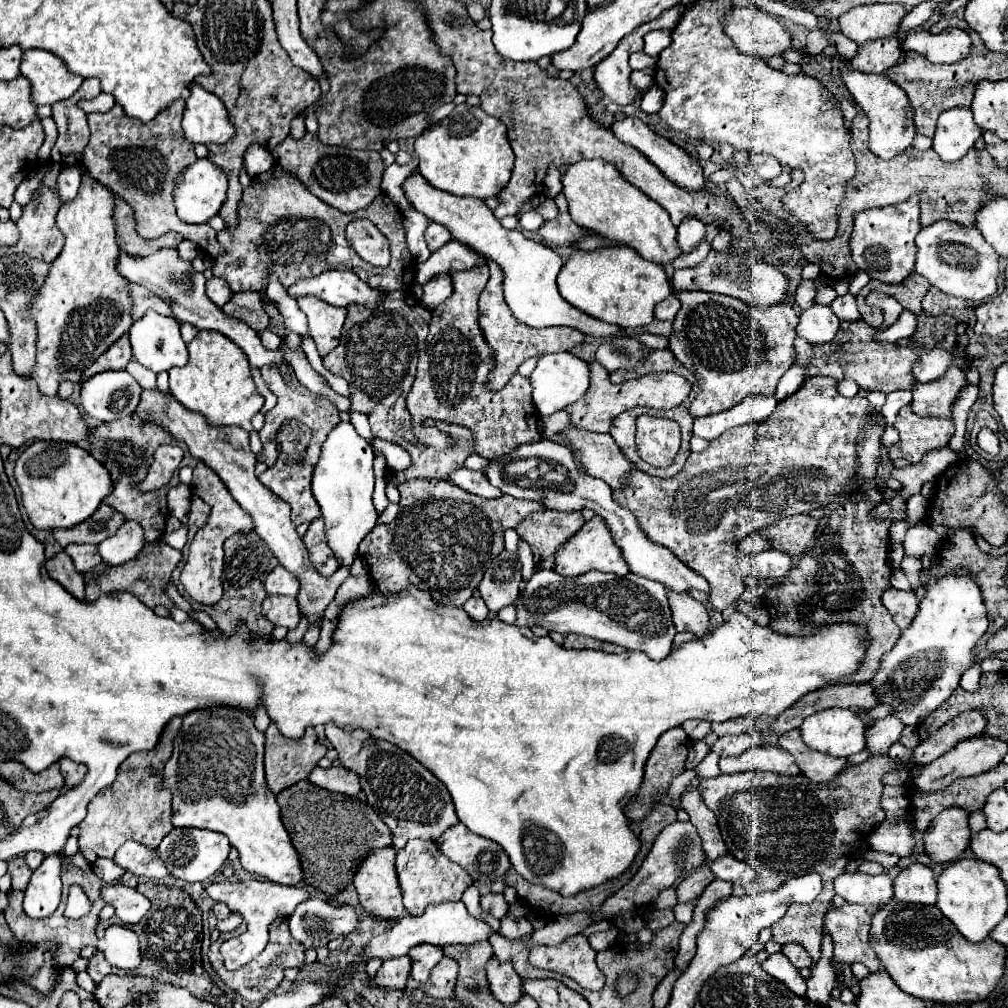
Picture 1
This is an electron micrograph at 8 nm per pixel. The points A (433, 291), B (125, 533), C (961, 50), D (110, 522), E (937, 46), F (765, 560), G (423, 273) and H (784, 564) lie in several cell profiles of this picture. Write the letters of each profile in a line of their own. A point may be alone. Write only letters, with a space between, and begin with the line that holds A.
A
B
C E
D
F H
G

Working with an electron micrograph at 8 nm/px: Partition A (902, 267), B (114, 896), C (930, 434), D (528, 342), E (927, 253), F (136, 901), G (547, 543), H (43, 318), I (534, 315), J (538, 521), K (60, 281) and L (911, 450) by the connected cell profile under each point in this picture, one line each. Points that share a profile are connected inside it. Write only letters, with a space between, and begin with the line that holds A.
A
B F
C L
D
E
G J
H K
I

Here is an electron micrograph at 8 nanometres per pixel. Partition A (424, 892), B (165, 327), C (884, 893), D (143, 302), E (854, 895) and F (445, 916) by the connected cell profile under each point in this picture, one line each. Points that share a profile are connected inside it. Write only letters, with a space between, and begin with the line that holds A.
A
B
C E
D
F

